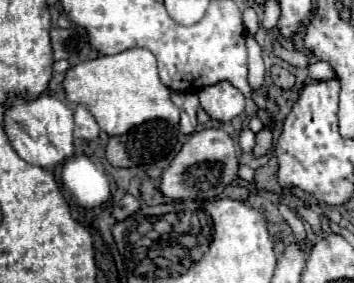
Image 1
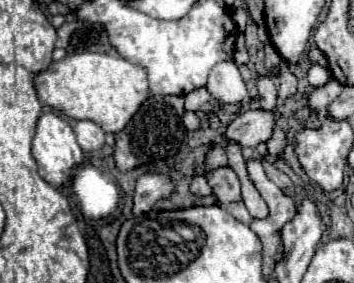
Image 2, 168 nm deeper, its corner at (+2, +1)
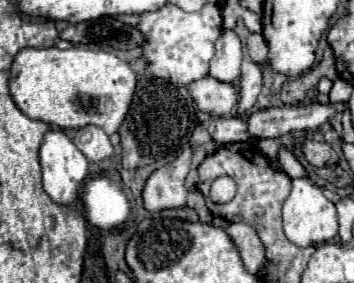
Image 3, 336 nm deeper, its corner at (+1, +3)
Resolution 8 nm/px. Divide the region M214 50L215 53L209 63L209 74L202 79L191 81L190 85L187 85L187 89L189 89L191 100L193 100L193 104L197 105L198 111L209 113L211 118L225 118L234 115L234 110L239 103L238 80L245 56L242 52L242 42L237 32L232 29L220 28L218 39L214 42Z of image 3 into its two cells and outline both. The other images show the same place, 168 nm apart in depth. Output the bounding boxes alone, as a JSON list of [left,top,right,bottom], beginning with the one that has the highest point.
[[209,28,245,83],[187,74,240,118]]

